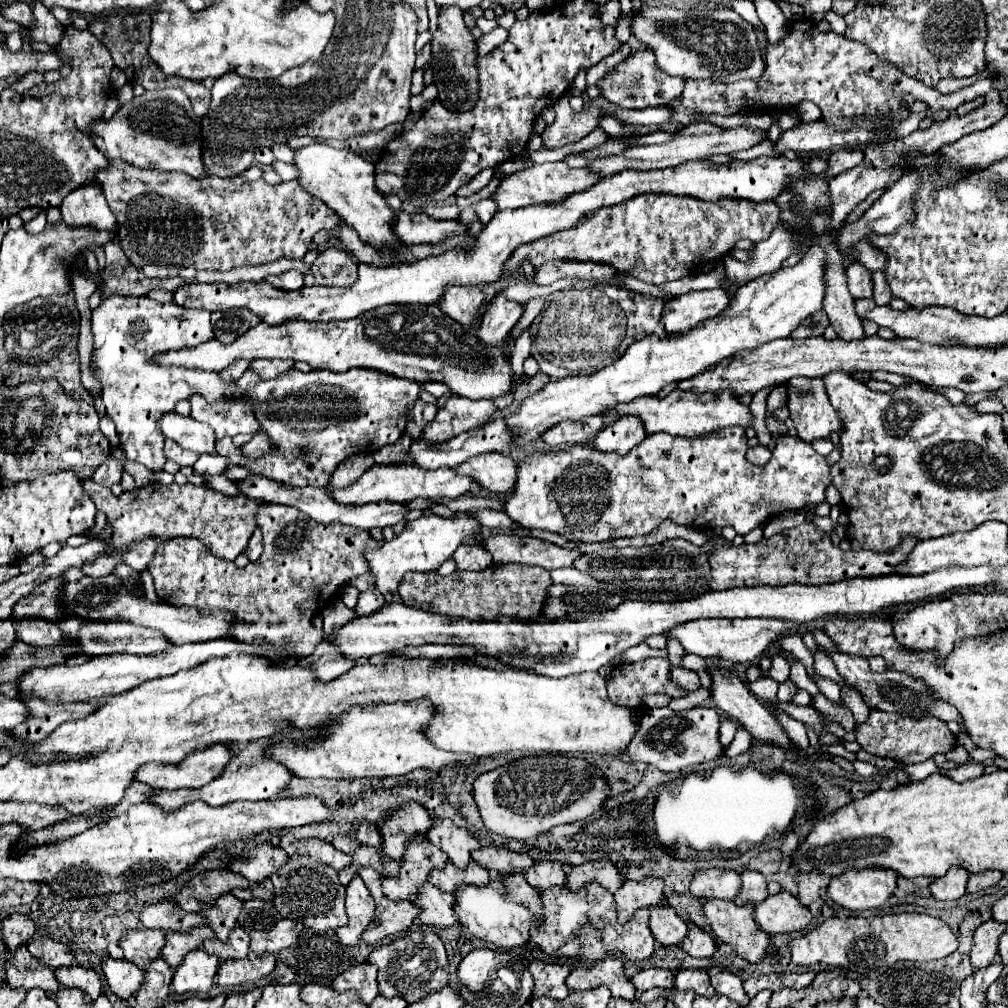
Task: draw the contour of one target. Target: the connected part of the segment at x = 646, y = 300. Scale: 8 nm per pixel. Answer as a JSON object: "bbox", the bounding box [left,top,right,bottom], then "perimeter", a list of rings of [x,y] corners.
{"bbox":[605,286,665,346],"perimeter":[[[609,286],[609,292],[605,292],[605,296],[613,296],[613,300],[617,300],[617,308],[625,312],[625,346],[653,332],[657,336],[665,336],[665,328],[661,328],[659,322],[663,308],[661,298],[631,294],[629,290],[617,286]]]}

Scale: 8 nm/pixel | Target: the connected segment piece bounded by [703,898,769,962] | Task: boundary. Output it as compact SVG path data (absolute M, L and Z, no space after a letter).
M705 900L703 912L717 938L731 944L739 956L759 962L769 948L769 934L757 928L753 920L753 904L737 906L729 900Z

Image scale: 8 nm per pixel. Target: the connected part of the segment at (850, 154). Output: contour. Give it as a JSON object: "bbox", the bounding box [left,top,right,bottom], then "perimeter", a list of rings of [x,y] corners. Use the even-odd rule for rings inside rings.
{"bbox":[827,148,863,178],"perimeter":[[[839,148],[835,152],[829,154],[829,168],[827,168],[827,176],[833,178],[833,176],[839,176],[851,168],[855,168],[857,164],[861,164],[863,160],[863,152],[861,150],[853,150],[853,148]]]}

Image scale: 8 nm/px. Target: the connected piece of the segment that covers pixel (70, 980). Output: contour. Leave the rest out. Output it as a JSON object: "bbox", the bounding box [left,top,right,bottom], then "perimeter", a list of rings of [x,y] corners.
{"bbox":[55,966,101,1000],"perimeter":[[[67,966],[67,968],[57,968],[55,978],[59,980],[61,986],[65,988],[79,988],[81,992],[89,994],[93,1000],[99,998],[101,994],[101,978],[95,970],[85,968],[85,966]]]}

